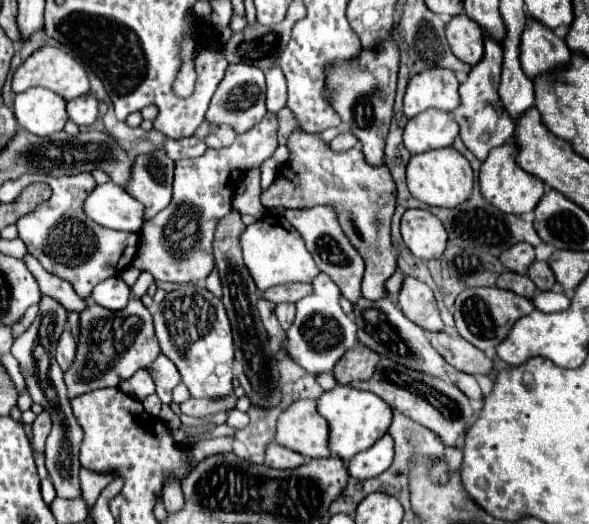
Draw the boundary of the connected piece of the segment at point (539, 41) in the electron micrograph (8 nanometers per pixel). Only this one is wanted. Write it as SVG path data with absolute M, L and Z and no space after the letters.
M528 17L528 25L520 35L520 65L530 79L564 67L570 61L570 55L572 51L568 45L556 37L552 29L544 29L540 21Z

